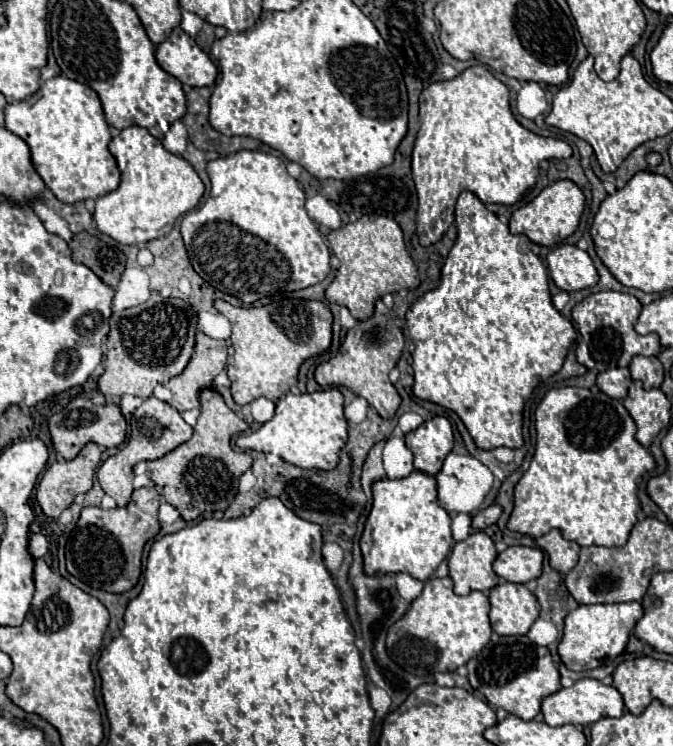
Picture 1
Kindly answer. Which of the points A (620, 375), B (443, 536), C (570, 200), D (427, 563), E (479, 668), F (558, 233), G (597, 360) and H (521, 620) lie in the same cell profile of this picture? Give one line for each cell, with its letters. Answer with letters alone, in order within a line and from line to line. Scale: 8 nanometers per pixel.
A
B D
C F
E
G
H

